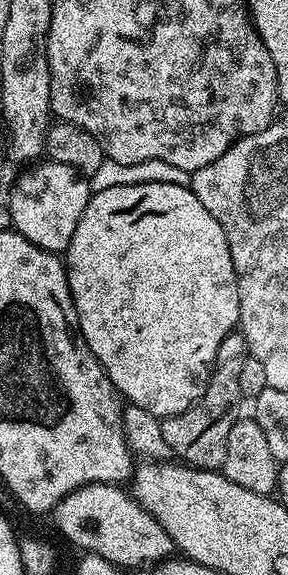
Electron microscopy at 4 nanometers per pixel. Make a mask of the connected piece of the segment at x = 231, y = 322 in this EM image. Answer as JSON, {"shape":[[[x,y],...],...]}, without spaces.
{"shape":[[[127,184],[119,188],[107,188],[103,194],[93,194],[81,219],[75,224],[75,230],[69,240],[69,246],[63,252],[65,275],[69,281],[69,291],[73,297],[73,306],[77,310],[77,323],[81,335],[99,360],[105,374],[113,381],[118,395],[124,396],[139,408],[150,410],[160,420],[188,409],[197,402],[210,380],[211,364],[218,361],[217,346],[223,344],[226,334],[234,333],[234,326],[240,323],[239,288],[235,285],[231,252],[225,244],[225,233],[209,213],[187,192],[185,186],[172,184]]]}

